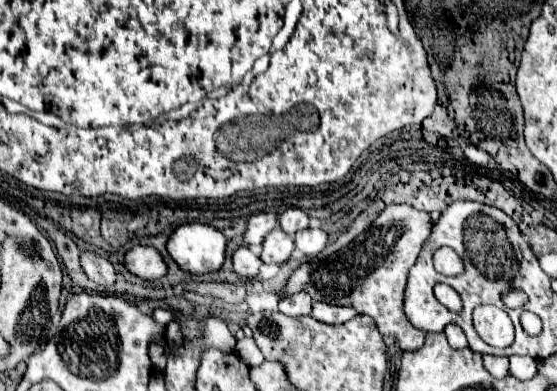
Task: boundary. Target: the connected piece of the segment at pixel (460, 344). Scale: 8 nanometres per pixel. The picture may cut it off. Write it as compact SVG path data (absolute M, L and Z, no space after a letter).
M447 325L447 327L445 327L445 335L447 335L447 341L449 341L451 347L455 347L455 349L467 347L467 337L465 337L465 333L461 331L459 325Z

